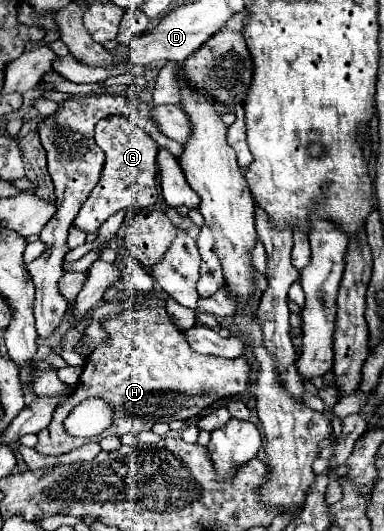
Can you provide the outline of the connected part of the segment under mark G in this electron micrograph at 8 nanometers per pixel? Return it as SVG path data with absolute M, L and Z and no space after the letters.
M109 117L101 119L95 127L95 143L105 153L105 165L101 173L101 181L91 191L89 199L83 203L79 215L75 217L75 225L85 233L97 231L101 223L125 207L149 207L157 201L157 143L139 129L127 117Z

